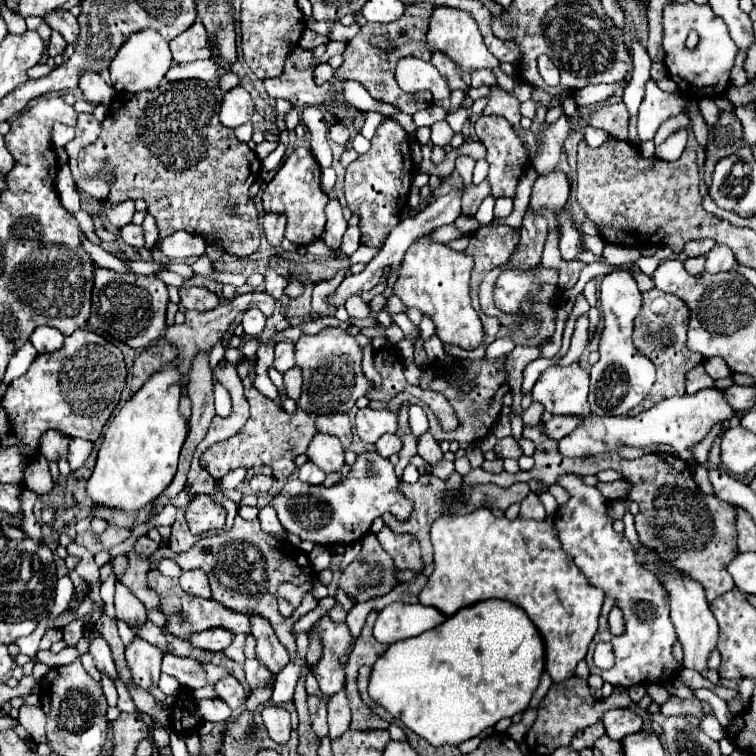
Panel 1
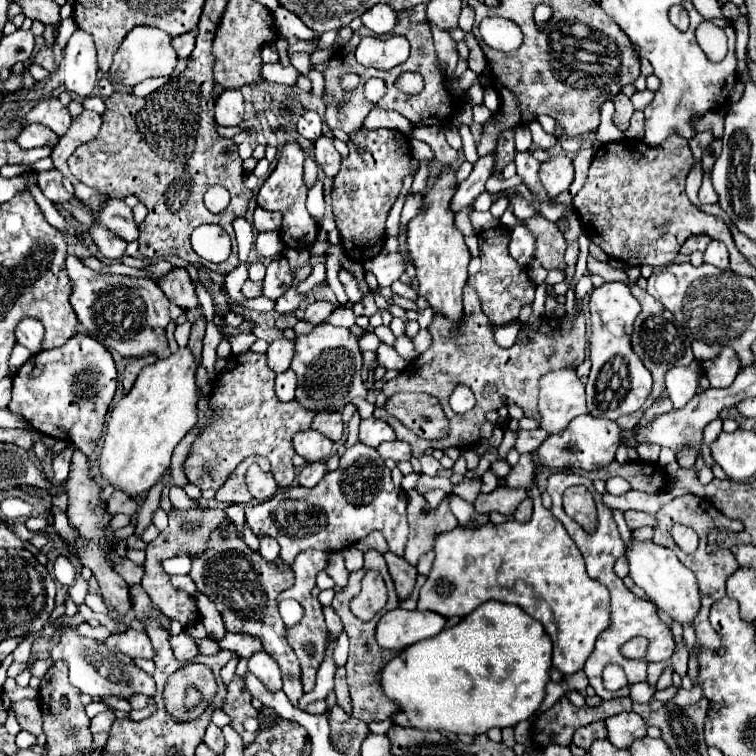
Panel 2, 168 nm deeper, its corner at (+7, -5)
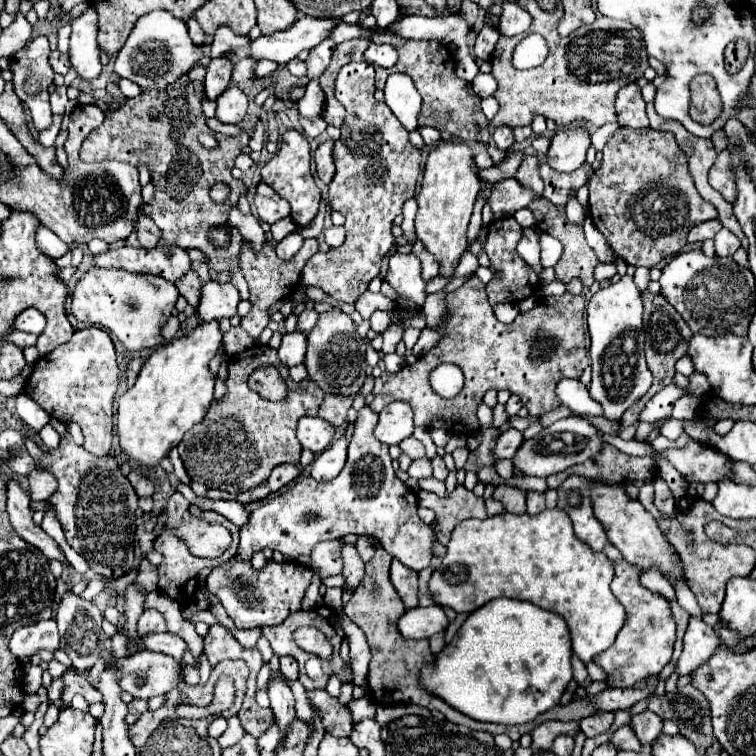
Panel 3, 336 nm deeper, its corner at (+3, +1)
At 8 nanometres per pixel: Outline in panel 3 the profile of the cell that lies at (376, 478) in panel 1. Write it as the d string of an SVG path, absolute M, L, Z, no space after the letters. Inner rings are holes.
M363 406L355 420L347 462L337 478L317 482L311 476L303 476L295 484L289 484L283 494L251 510L249 522L241 528L239 558L251 560L253 552L267 546L279 550L289 560L297 560L309 554L321 540L341 540L347 534L369 534L407 568L415 572L427 568L433 558L431 542L435 540L435 532L417 516L417 494L397 478L391 468L389 446L373 436L375 424L377 414L369 406Z

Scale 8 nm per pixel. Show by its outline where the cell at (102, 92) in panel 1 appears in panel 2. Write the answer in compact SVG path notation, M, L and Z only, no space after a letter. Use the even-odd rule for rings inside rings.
M77 28L63 50L63 76L67 92L81 98L91 96L97 84L97 52L93 36Z

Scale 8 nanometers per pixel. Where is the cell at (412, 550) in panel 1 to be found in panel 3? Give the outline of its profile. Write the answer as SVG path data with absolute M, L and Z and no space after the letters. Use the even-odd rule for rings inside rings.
M393 558L391 564L391 582L401 596L405 608L415 608L417 606L417 572L405 568L397 558Z

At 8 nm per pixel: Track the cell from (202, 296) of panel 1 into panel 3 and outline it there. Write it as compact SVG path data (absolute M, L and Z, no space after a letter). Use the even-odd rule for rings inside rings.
M119 248L95 256L95 266L99 268L121 268L129 272L157 274L169 282L177 282L191 270L191 260L183 248Z

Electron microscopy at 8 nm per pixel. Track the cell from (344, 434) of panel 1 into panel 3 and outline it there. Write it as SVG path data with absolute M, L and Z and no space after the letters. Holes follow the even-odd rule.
M327 394L321 408L319 408L319 418L327 420L333 426L343 426L347 422L347 410L349 408L351 408L351 398L349 396Z

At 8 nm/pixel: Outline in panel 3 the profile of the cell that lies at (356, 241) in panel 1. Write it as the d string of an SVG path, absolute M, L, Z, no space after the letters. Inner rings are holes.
M317 238L305 240L305 244L303 244L301 250L291 258L291 262L279 260L277 254L275 254L275 248L273 248L271 244L267 244L261 254L253 254L253 252L249 250L249 246L247 246L247 242L245 242L243 248L245 248L245 250L241 252L241 272L243 272L243 276L245 276L247 284L249 284L249 290L251 290L251 298L249 298L249 300L253 302L253 308L251 308L251 314L247 314L247 316L243 318L241 326L243 326L243 328L249 332L249 336L257 342L261 330L263 330L263 328L267 326L267 322L269 322L269 318L267 318L267 308L269 308L269 304L275 304L277 300L285 298L289 292L293 294L293 292L297 290L301 268L303 268L303 264L319 250L319 243Z

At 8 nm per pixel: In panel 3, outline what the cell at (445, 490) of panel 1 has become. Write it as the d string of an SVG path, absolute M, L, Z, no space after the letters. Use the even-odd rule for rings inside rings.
M501 484L497 486L497 490L493 492L493 498L499 500L507 512L513 514L525 514L525 490L519 490L515 486L507 486Z

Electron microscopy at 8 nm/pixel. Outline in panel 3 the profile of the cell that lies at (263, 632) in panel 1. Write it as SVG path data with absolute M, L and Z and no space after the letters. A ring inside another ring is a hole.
M273 656L269 660L271 666L271 680L269 680L269 700L271 700L271 710L279 722L281 736L285 736L289 722L295 718L295 699L287 680L279 672L279 658Z

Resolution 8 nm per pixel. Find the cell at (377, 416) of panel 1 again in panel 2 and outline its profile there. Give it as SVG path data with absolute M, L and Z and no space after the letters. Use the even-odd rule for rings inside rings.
M375 416L367 418L367 420L361 420L361 428L359 428L359 440L367 446L373 446L377 448L381 442L387 442L387 440L395 440L395 432L393 428L385 422L385 420L379 420Z

